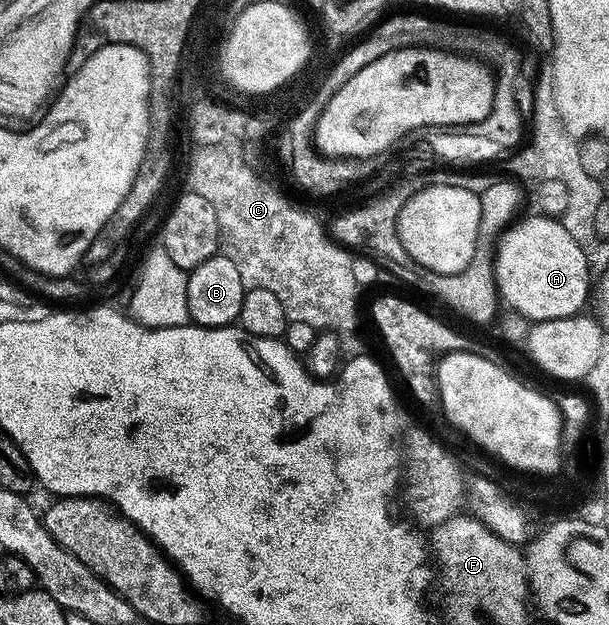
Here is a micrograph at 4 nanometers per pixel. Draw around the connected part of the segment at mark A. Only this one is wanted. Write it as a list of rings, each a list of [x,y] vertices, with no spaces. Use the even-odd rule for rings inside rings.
[[[538,217],[527,218],[524,222],[519,220],[508,226],[503,231],[493,259],[495,282],[502,301],[523,313],[532,323],[568,318],[580,313],[586,307],[583,306],[586,302],[588,305],[589,291],[593,286],[593,277],[587,267],[582,245],[566,230],[558,217]]]

